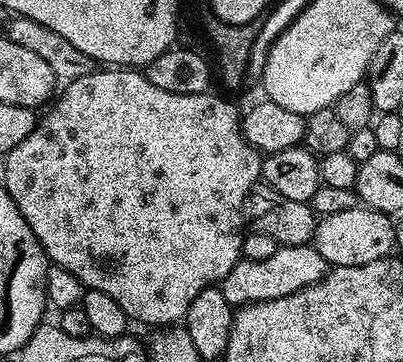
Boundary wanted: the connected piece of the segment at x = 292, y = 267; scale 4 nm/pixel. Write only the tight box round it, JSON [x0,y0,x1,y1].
[220,243,328,308]

